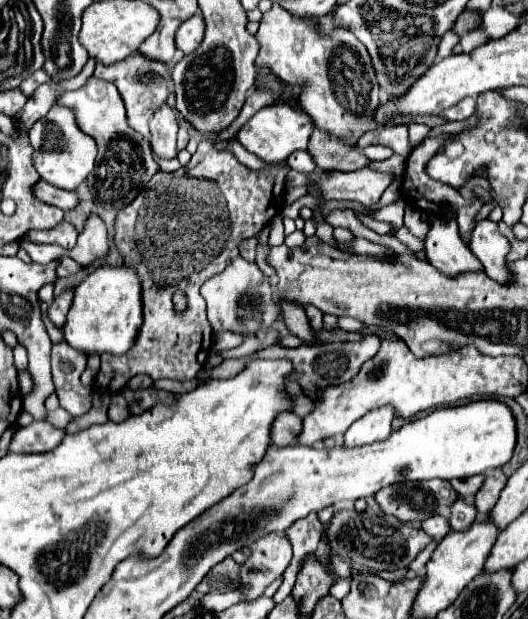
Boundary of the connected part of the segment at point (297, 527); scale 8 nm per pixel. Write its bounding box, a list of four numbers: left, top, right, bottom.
[274,514,324,602]

